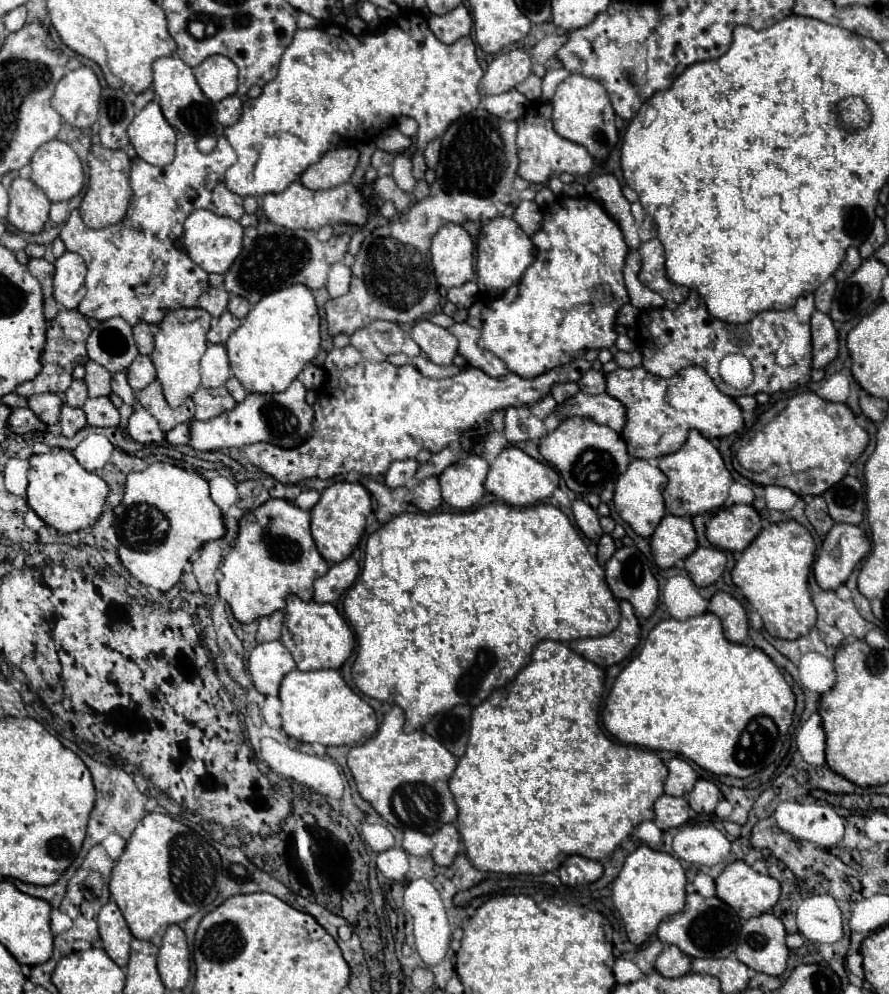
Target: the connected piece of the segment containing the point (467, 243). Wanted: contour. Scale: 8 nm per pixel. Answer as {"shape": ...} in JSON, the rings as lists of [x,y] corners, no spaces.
{"shape":[[[446,223],[432,239],[432,265],[440,285],[456,287],[474,279],[474,243],[458,223]]]}

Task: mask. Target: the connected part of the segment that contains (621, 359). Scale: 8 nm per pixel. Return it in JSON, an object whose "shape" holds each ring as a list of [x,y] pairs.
{"shape":[[[618,351],[618,353],[616,353],[616,361],[618,361],[620,367],[638,367],[640,361],[642,361],[642,357],[640,357],[638,351],[632,351],[632,353],[628,353],[628,351]]]}

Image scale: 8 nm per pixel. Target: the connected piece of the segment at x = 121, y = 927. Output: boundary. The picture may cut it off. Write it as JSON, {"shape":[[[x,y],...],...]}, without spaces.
{"shape":[[[108,901],[100,909],[98,925],[100,925],[100,939],[102,939],[104,951],[112,957],[112,961],[116,965],[120,965],[124,969],[130,959],[132,933],[114,901]]]}

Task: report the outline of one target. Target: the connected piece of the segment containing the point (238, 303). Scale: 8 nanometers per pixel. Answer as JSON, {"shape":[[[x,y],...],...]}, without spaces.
{"shape":[[[230,295],[230,303],[228,303],[228,311],[234,315],[234,317],[246,317],[248,311],[250,311],[250,303],[244,299],[244,297],[238,297],[238,295]]]}

